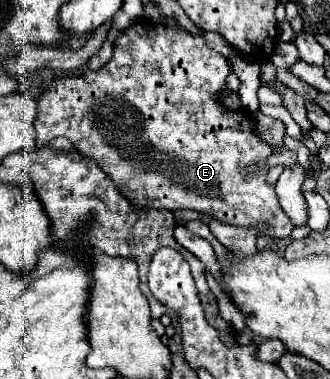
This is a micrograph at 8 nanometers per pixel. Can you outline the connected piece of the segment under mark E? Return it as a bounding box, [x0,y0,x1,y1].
[35,22,293,242]

